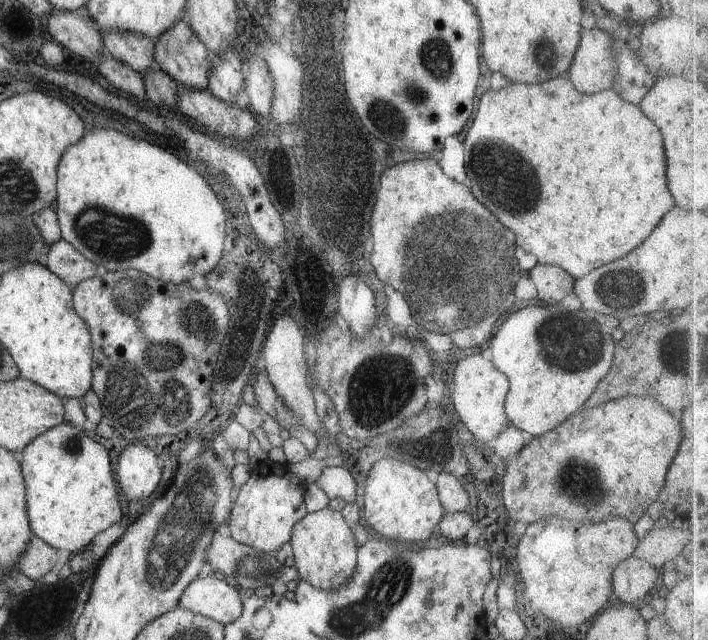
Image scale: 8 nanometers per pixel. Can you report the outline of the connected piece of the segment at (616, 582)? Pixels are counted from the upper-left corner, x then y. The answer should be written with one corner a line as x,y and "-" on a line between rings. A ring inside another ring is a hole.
631,557
620,562
614,570
611,584
616,598
622,603
640,605
651,599
651,593
658,582
660,570

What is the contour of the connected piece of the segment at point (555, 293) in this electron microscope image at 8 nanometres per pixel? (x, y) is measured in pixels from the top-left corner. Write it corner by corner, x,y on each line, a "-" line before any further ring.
538,263
528,274
536,286
538,298
547,305
560,304
562,298
574,294
575,279
561,267

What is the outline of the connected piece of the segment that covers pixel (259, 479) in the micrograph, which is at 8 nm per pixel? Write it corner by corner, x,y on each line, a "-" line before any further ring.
262,462
248,481
238,488
225,533
257,552
277,552
290,541
294,524
309,514
305,506
305,488
305,482
295,476
287,464

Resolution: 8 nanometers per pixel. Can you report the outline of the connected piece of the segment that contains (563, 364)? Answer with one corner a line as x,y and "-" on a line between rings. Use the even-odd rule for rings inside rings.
528,306
510,314
500,324
490,338
486,353
494,367
508,378
510,390
505,399
505,414
511,425
533,437
540,437
584,408
596,386
610,371
614,359
614,340
608,327
602,330
600,326
581,309
571,311
564,306

